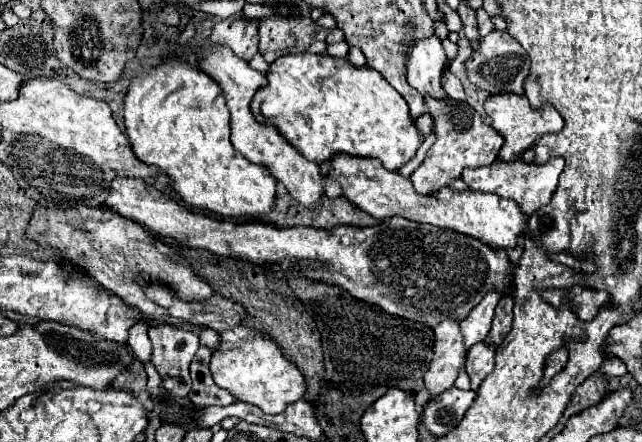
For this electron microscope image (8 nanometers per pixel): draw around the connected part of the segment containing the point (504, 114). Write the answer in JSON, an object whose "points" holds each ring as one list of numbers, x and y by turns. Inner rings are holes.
{"points":[[496,94,490,96,486,100,486,114,492,122,492,128,504,136,504,146,498,154,498,160,502,162,512,162,518,160,522,152,526,152,528,148,532,148,538,138,542,138,544,134,554,134,554,132,562,132,564,128,564,120,562,116,554,110,554,108,542,108,536,110,530,106,526,96,516,96,516,94]]}

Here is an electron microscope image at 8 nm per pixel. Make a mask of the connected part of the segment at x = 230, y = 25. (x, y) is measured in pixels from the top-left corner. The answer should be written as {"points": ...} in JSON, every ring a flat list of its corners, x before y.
{"points":[[222,20,212,28,208,44,228,46,238,58,250,60,258,52,256,22]]}

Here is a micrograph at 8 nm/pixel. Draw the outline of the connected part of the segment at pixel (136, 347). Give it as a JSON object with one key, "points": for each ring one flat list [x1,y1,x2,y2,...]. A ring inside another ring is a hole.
{"points":[[136,322,136,324,130,328,128,342,130,342,130,348,136,352,136,356,138,356,142,362,148,362,148,360,150,360,152,344,150,344,150,340,148,340,148,330,146,330,144,322]]}

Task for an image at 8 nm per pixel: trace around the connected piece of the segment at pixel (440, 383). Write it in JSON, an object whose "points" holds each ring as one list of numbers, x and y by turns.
{"points":[[454,318,442,320,436,328,436,344,434,344,434,358,424,374,426,390,434,396,454,386,458,372,464,368,468,348,464,346,464,336,460,324]]}

